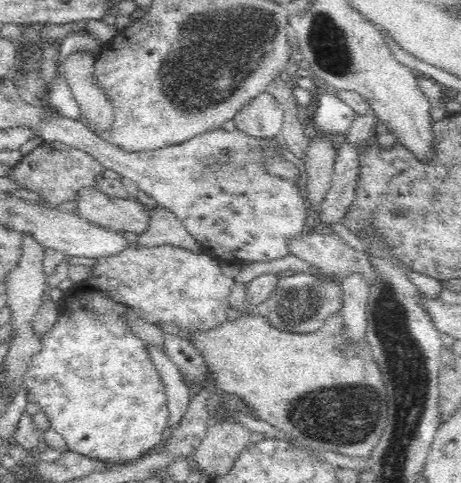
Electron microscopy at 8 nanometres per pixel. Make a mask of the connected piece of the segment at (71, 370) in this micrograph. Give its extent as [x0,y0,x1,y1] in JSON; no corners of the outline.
[25,244,236,463]

